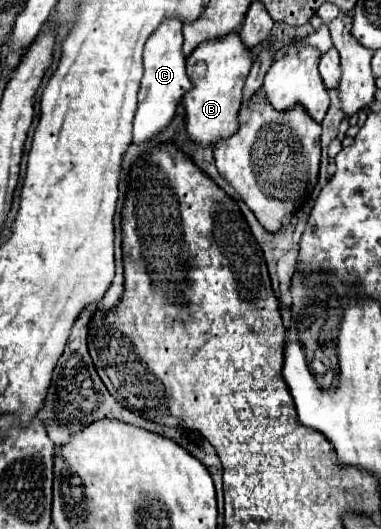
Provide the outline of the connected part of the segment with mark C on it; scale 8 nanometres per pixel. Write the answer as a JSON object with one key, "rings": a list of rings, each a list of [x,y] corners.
{"rings":[[[170,17],[158,27],[158,31],[152,33],[152,37],[146,41],[146,47],[144,47],[144,77],[138,93],[138,111],[134,117],[132,143],[142,145],[154,139],[156,135],[160,135],[162,129],[166,129],[174,119],[180,99],[190,89],[192,89],[192,83],[186,75],[186,59],[182,55],[182,23]]]}

